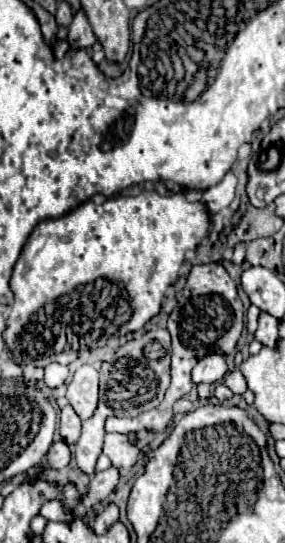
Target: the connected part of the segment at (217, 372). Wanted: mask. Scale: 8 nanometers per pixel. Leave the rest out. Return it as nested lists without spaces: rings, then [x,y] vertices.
[[[212,353],[212,355],[206,355],[204,359],[200,359],[196,363],[196,367],[192,369],[192,381],[212,385],[212,383],[220,381],[226,375],[226,371],[228,371],[228,367],[226,367],[224,355]]]

